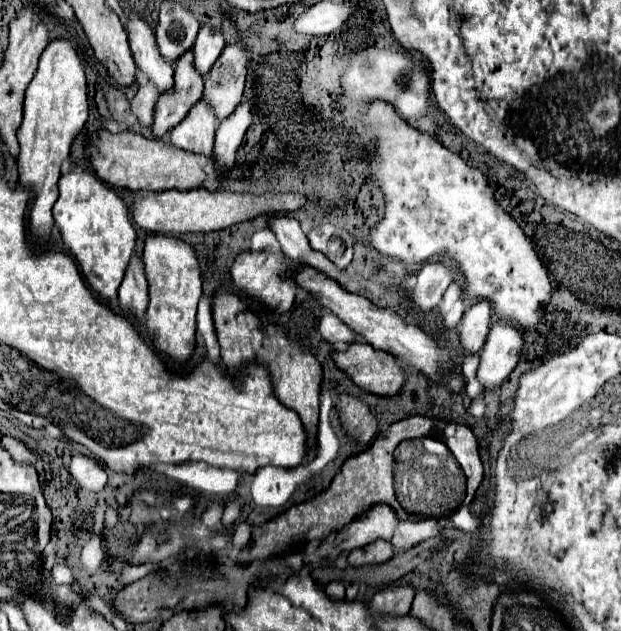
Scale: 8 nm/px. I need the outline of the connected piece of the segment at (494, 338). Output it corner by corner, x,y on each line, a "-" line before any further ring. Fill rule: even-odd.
493,324
483,350
479,352
477,380
483,386
483,392
493,390
505,382
519,362
523,348
523,338
517,328
511,324

